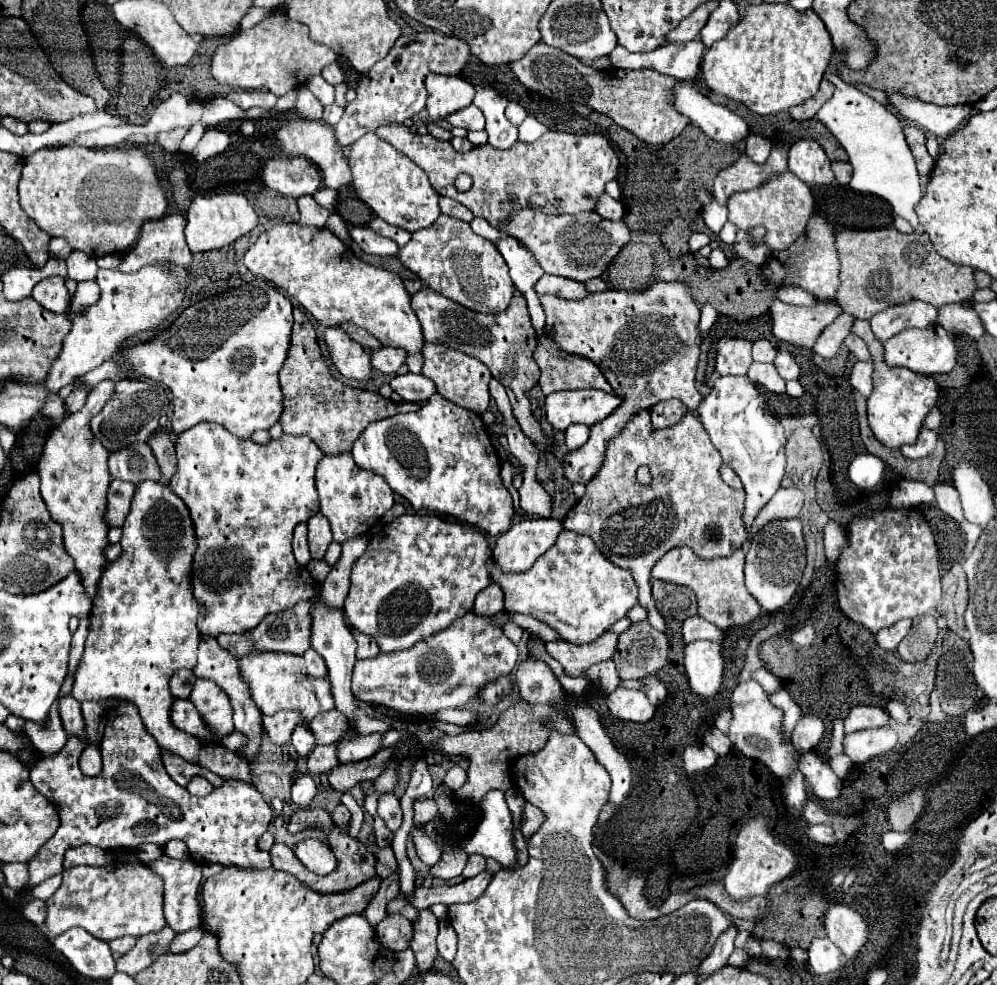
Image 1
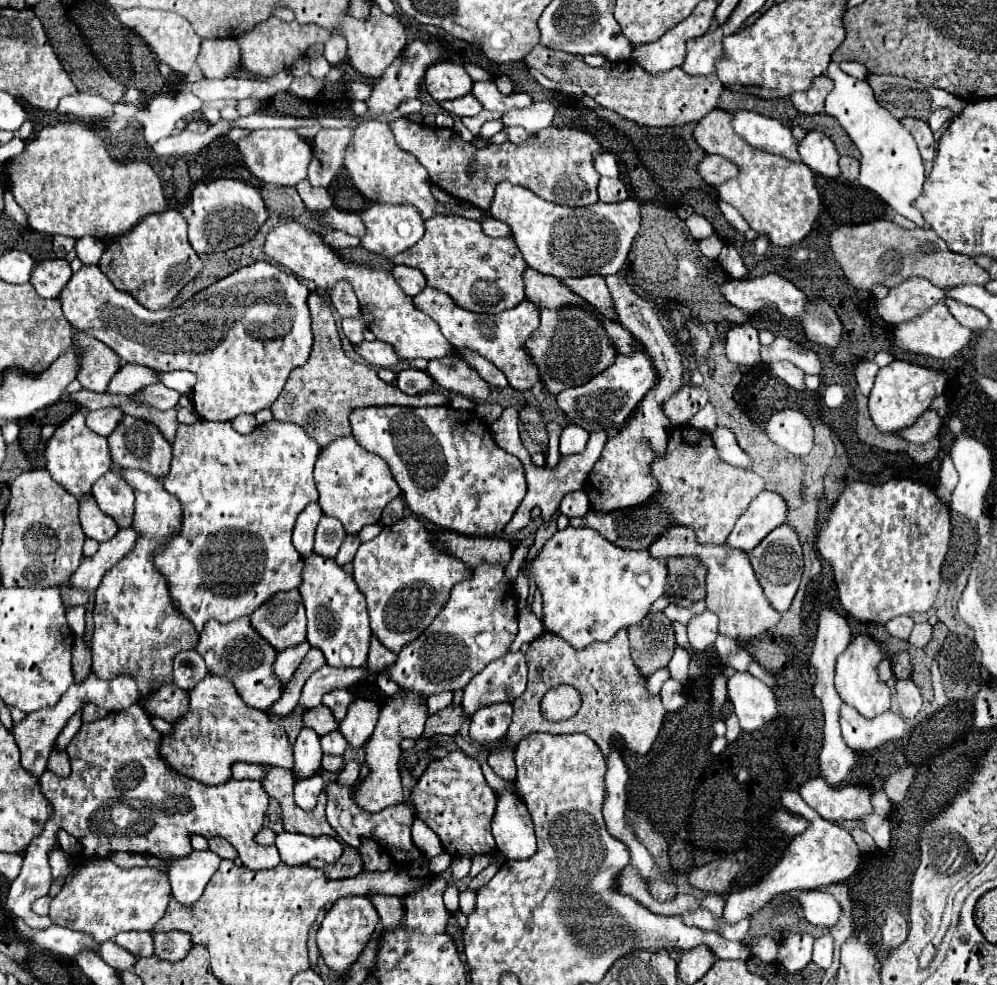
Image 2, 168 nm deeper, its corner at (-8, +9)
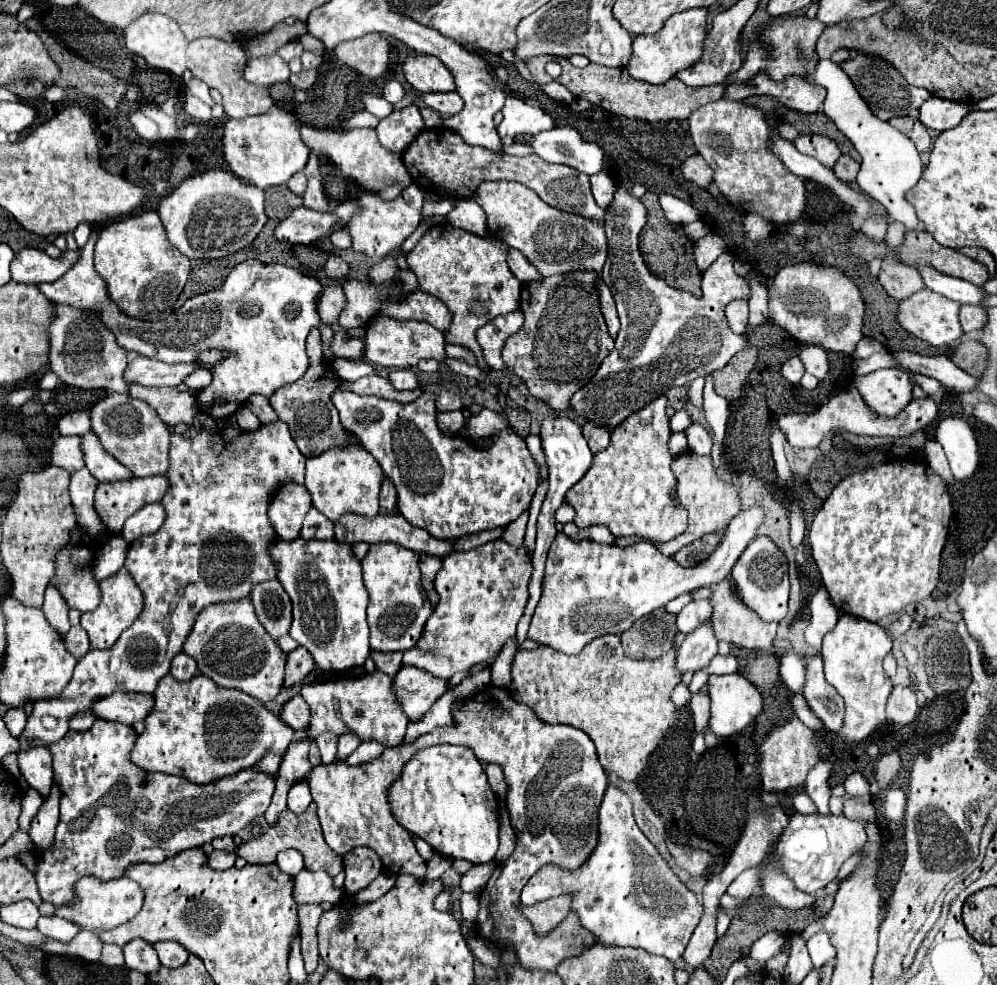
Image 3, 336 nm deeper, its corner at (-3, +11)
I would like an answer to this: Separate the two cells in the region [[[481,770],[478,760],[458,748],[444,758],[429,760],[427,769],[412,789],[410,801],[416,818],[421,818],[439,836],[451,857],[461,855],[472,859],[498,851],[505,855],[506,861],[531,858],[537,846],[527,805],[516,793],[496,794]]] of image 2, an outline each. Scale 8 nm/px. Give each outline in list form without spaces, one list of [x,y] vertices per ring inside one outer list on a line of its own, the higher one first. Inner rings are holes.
[[[457,748],[444,758],[429,760],[427,769],[412,789],[410,801],[416,818],[421,818],[439,836],[445,852],[451,857],[461,855],[472,859],[496,851],[491,821],[497,795],[481,770],[478,760]]]
[[[497,793],[491,832],[496,851],[505,855],[506,861],[531,858],[535,851],[536,834],[533,819],[524,800],[516,793]]]

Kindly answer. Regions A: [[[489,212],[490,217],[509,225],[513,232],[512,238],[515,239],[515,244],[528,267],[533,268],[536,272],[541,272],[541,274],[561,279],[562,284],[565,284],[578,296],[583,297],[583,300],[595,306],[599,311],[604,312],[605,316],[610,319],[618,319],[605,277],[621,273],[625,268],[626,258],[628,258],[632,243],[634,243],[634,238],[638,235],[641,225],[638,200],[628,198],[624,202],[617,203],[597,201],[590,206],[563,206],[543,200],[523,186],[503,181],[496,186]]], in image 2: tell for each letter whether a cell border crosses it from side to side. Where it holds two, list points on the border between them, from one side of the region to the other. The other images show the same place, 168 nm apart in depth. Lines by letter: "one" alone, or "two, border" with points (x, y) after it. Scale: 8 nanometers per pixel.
A: two, border (604, 277), (591, 274), (579, 277), (568, 276), (561, 279)

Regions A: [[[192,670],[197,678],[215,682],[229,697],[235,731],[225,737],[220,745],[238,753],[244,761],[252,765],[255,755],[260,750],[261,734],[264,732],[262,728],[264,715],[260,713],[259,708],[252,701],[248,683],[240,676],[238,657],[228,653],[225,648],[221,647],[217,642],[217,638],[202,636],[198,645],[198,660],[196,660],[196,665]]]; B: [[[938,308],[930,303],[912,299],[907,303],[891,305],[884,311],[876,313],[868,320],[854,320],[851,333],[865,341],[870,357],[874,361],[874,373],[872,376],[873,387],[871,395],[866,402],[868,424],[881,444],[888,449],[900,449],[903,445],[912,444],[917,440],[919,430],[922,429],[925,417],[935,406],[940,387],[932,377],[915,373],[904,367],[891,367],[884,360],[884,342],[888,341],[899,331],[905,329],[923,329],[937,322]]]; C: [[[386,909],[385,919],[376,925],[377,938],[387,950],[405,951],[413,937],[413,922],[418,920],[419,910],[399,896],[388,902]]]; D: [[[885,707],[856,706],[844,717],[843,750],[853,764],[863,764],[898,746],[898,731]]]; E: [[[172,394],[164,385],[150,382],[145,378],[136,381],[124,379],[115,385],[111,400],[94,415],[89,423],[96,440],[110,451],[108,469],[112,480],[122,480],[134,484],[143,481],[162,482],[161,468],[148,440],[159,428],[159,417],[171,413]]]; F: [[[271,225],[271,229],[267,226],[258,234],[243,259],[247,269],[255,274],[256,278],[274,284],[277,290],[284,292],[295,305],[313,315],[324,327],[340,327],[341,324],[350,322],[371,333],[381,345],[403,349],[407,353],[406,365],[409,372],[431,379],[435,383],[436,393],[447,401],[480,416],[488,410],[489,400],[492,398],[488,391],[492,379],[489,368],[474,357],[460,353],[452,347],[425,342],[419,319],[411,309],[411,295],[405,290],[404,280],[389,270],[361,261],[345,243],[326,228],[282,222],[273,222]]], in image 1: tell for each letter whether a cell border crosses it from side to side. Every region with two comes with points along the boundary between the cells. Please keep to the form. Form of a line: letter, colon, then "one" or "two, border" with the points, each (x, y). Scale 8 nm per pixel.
A: two, border (235, 729), (239, 730), (247, 738), (245, 744), (237, 752)
B: two, border (868, 320), (874, 336), (883, 342)
C: two, border (387, 914), (399, 913), (412, 922)
D: two, border (893, 725), (862, 728), (845, 733)
E: two, border (147, 442), (139, 440), (110, 452)
F: two, border (425, 342), (422, 346), (423, 362), (420, 368), (421, 373)

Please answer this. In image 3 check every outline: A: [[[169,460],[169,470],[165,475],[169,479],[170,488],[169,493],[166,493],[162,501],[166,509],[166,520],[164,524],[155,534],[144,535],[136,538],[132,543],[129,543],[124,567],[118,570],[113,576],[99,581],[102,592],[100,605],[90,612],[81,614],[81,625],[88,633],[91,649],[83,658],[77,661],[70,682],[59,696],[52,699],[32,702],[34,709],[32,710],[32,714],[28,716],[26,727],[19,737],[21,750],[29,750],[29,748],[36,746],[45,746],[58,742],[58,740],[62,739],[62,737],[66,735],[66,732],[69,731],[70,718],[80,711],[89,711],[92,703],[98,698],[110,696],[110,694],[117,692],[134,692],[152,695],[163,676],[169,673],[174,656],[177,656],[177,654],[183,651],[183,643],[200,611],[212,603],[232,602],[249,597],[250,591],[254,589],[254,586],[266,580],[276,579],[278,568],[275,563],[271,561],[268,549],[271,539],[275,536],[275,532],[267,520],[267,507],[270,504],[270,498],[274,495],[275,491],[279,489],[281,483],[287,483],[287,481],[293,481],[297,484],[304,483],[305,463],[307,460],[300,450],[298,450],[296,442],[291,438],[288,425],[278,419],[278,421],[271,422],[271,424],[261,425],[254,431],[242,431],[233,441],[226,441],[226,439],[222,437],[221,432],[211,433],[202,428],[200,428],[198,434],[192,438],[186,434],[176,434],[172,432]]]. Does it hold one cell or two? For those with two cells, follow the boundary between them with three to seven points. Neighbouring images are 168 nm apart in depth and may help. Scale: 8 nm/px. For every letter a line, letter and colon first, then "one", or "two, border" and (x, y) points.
A: two, border (124, 567), (142, 594), (141, 609), (134, 620), (109, 647), (91, 649)

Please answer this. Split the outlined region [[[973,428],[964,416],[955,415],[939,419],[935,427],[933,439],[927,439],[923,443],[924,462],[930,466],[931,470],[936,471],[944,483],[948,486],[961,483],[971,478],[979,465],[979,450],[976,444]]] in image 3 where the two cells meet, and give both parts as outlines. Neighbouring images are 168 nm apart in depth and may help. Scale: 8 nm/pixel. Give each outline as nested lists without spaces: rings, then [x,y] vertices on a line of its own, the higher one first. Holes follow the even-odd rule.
[[[964,416],[939,419],[934,438],[942,446],[956,483],[971,478],[979,465],[979,450],[973,428]]]
[[[935,438],[927,439],[923,443],[922,450],[924,456],[926,456],[924,462],[930,466],[931,470],[936,471],[948,486],[956,484],[952,471],[950,470],[950,465],[944,454],[944,450],[942,449],[942,446],[939,445],[939,442],[936,441]]]

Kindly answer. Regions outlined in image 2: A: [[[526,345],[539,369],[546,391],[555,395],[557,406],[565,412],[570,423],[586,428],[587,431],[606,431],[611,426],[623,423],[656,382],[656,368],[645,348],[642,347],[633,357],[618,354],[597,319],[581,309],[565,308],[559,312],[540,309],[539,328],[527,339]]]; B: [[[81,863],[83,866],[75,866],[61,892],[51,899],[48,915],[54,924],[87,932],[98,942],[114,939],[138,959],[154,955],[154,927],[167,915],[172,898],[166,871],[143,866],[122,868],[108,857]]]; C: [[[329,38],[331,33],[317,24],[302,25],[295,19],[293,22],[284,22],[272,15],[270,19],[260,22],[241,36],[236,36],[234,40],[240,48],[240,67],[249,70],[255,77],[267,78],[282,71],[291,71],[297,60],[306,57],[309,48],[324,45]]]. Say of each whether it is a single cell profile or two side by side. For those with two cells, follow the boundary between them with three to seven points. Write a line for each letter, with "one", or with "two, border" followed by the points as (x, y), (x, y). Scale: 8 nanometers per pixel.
A: two, border (618, 354), (613, 363), (603, 371), (597, 373), (585, 383), (562, 389), (555, 396)
B: two, border (152, 933), (142, 930), (122, 931), (113, 938)
C: one

